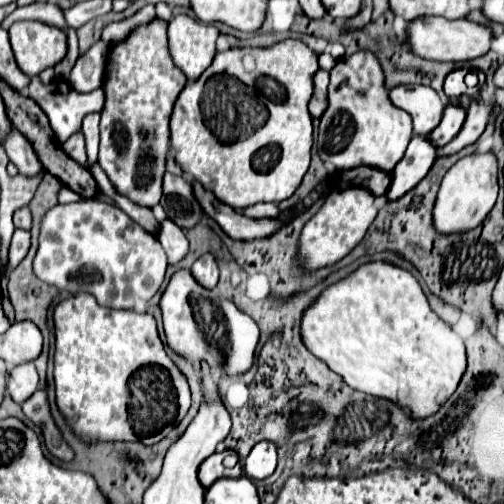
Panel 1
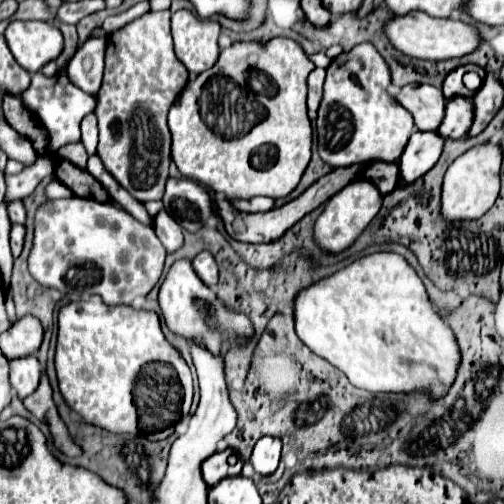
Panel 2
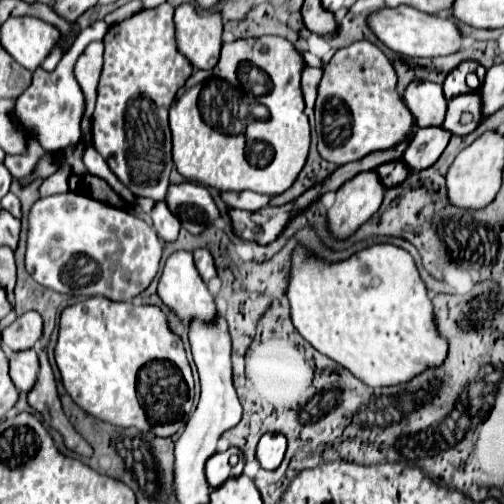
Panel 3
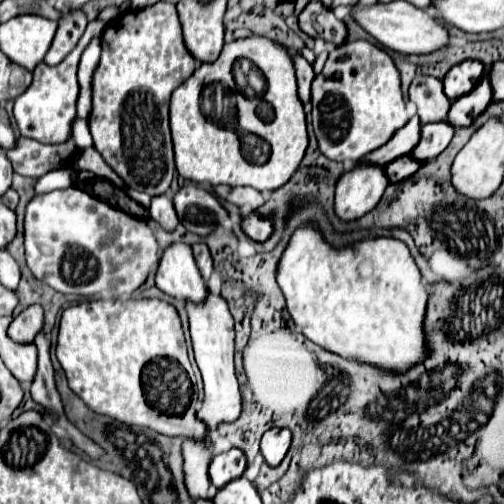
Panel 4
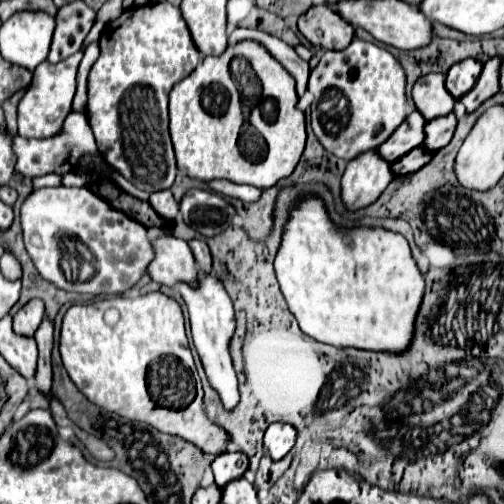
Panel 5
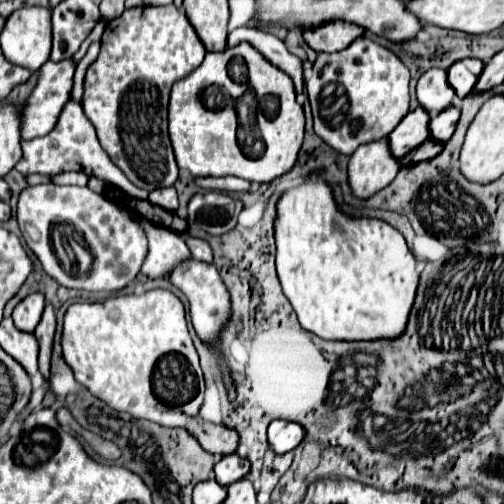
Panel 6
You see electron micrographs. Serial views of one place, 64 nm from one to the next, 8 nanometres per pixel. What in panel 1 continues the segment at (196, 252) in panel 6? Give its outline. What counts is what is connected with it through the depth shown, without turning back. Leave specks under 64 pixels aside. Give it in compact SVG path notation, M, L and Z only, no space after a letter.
M212 254L200 256L192 266L192 276L196 278L196 282L200 282L200 286L212 290L218 284L218 266L214 256Z

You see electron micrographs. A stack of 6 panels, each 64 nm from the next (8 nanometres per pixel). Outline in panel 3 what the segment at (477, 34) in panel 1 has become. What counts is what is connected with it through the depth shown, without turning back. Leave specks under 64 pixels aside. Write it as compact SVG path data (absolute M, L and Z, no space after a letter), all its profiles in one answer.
M398 6L398 8L382 8L368 20L374 34L394 52L404 56L420 56L420 58L436 58L450 56L462 48L462 32L452 18L440 18L432 14L424 14L416 8Z

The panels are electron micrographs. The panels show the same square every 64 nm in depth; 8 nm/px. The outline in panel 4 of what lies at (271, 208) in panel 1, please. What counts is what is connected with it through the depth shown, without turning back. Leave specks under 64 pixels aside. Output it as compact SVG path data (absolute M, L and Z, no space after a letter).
M216 186L216 194L230 204L236 204L244 210L256 210L266 202L266 196L254 188L230 188L230 186Z

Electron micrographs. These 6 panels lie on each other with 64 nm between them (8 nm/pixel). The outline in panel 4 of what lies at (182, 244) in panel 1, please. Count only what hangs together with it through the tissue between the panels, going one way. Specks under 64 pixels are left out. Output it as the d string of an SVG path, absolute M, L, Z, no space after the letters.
M166 194L152 198L150 216L152 216L152 220L156 220L166 232L172 232L172 230L178 226L178 216L176 216L176 212L174 212L172 200L170 200Z

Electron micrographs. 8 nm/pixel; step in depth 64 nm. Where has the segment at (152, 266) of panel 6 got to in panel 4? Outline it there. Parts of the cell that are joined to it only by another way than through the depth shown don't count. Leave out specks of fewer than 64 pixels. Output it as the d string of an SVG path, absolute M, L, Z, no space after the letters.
M172 244L162 252L156 272L156 286L184 304L202 304L206 300L206 282L202 280L198 266L188 244Z

